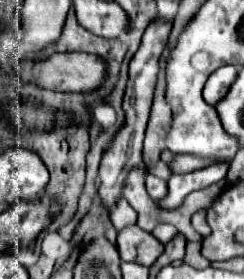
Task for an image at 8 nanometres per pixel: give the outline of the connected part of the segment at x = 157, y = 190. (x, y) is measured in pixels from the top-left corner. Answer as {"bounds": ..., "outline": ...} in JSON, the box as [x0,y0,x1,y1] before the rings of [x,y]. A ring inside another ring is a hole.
{"bounds":[145,174,167,202],"outline":[[[149,174],[147,180],[145,180],[145,184],[147,184],[149,196],[151,196],[155,202],[161,202],[161,200],[167,196],[167,182],[165,182],[165,180]]]}

